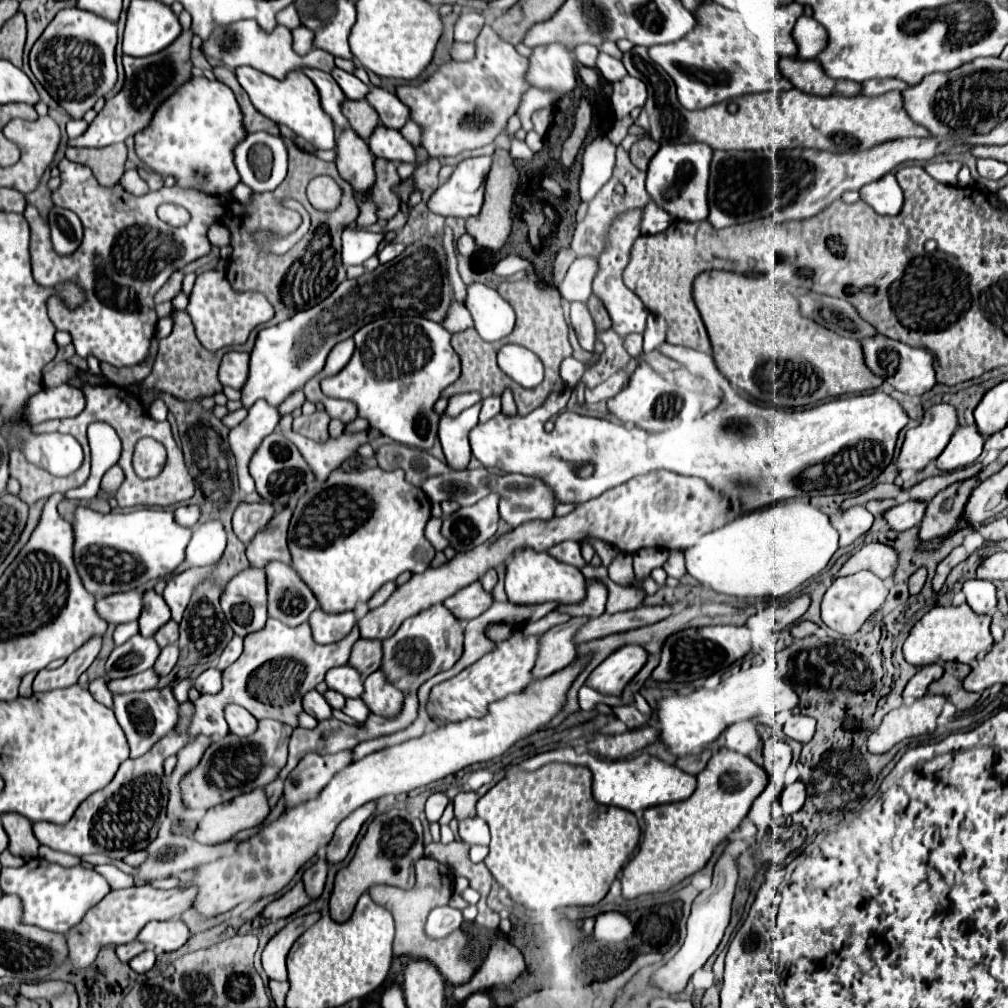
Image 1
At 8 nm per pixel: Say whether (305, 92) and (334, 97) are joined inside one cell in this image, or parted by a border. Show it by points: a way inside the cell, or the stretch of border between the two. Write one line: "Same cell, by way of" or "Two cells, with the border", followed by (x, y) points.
Two cells, with the border (302, 69), (302, 72), (312, 80), (318, 89), (322, 108), (333, 120), (336, 136)

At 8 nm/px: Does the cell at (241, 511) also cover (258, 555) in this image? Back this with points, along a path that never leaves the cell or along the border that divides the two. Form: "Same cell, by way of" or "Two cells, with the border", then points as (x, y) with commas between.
Two cells, with the border (246, 545), (250, 545), (252, 540), (255, 540), (255, 537), (268, 526), (270, 520), (274, 519), (276, 508)

